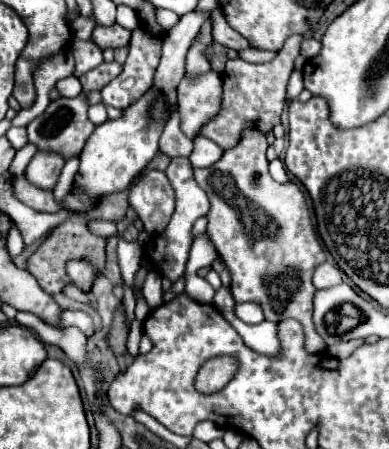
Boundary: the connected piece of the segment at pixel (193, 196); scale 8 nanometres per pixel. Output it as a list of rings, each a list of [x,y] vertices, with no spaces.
[[[172,158],[170,166],[166,168],[166,176],[170,178],[172,188],[176,192],[176,210],[174,210],[168,226],[160,234],[150,238],[150,242],[144,246],[144,256],[150,260],[152,268],[156,268],[156,272],[160,276],[166,276],[170,282],[176,282],[178,276],[182,276],[186,270],[188,252],[190,252],[190,244],[192,244],[194,220],[208,214],[210,206],[208,206],[207,194],[204,190],[200,190],[200,186],[194,180],[192,164],[188,158]]]

